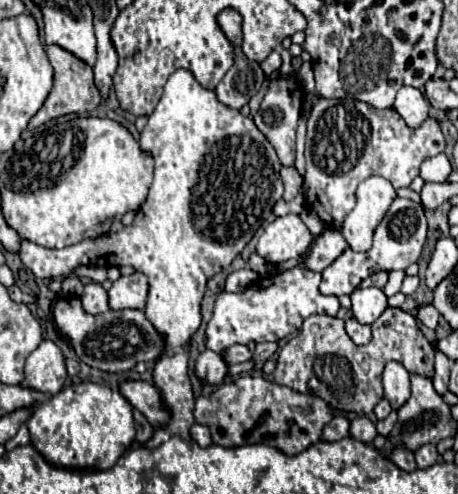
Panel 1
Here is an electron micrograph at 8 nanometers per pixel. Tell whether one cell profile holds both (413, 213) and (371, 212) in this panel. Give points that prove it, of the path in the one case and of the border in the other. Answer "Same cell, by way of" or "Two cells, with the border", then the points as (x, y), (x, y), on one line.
Two cells, with the border (350, 247), (357, 252), (364, 252), (371, 248), (374, 231), (381, 223), (393, 200), (398, 197)

